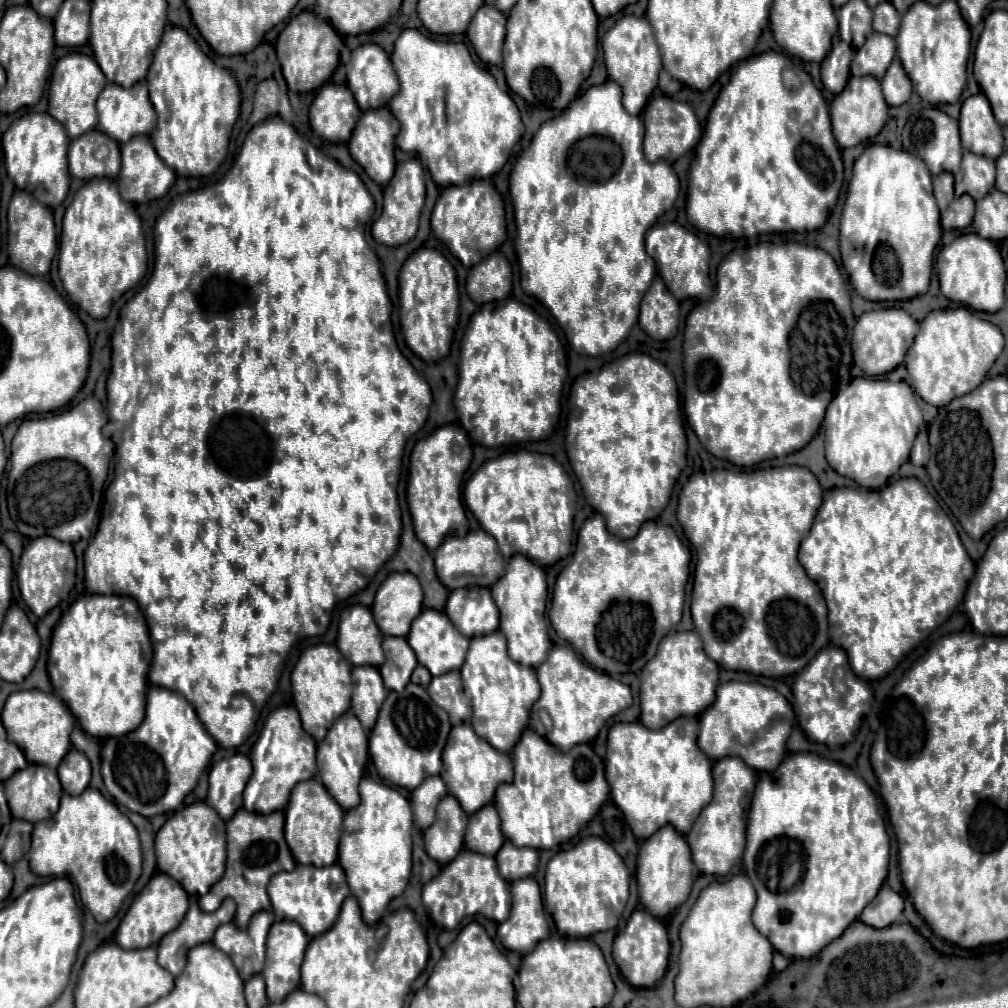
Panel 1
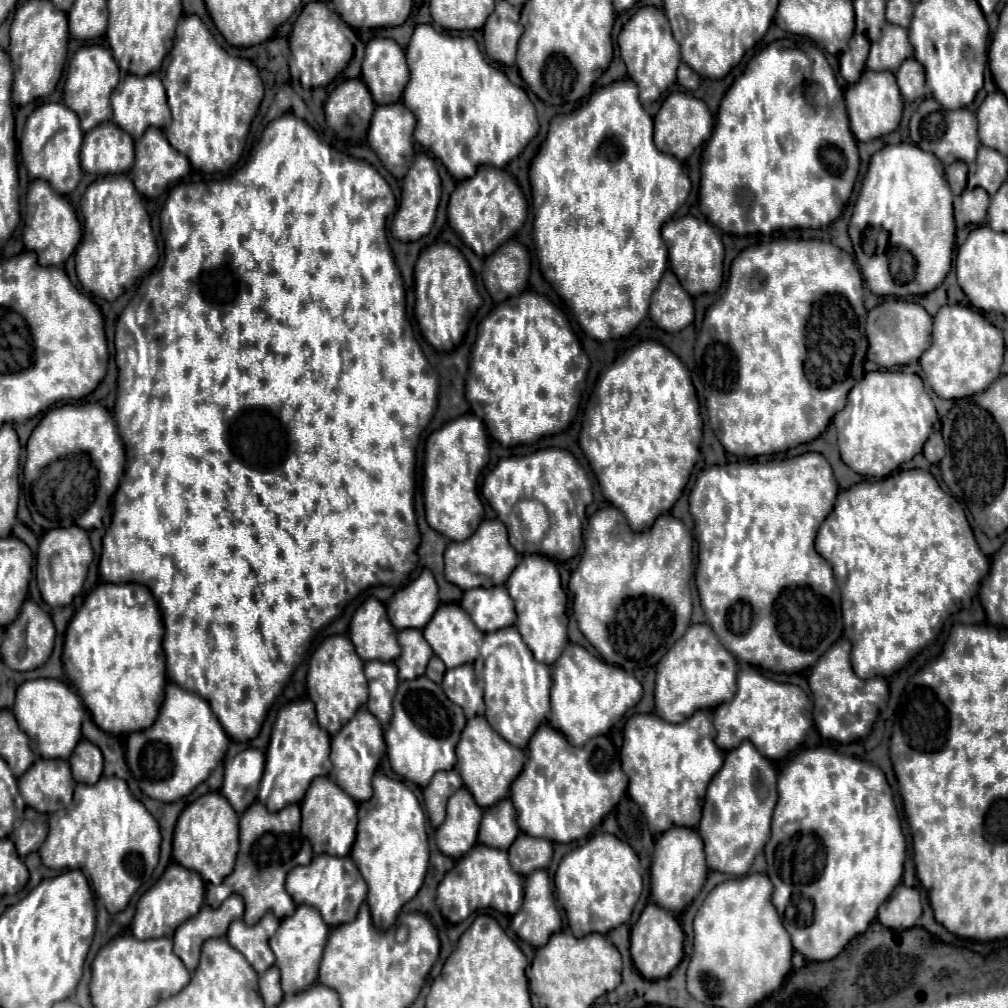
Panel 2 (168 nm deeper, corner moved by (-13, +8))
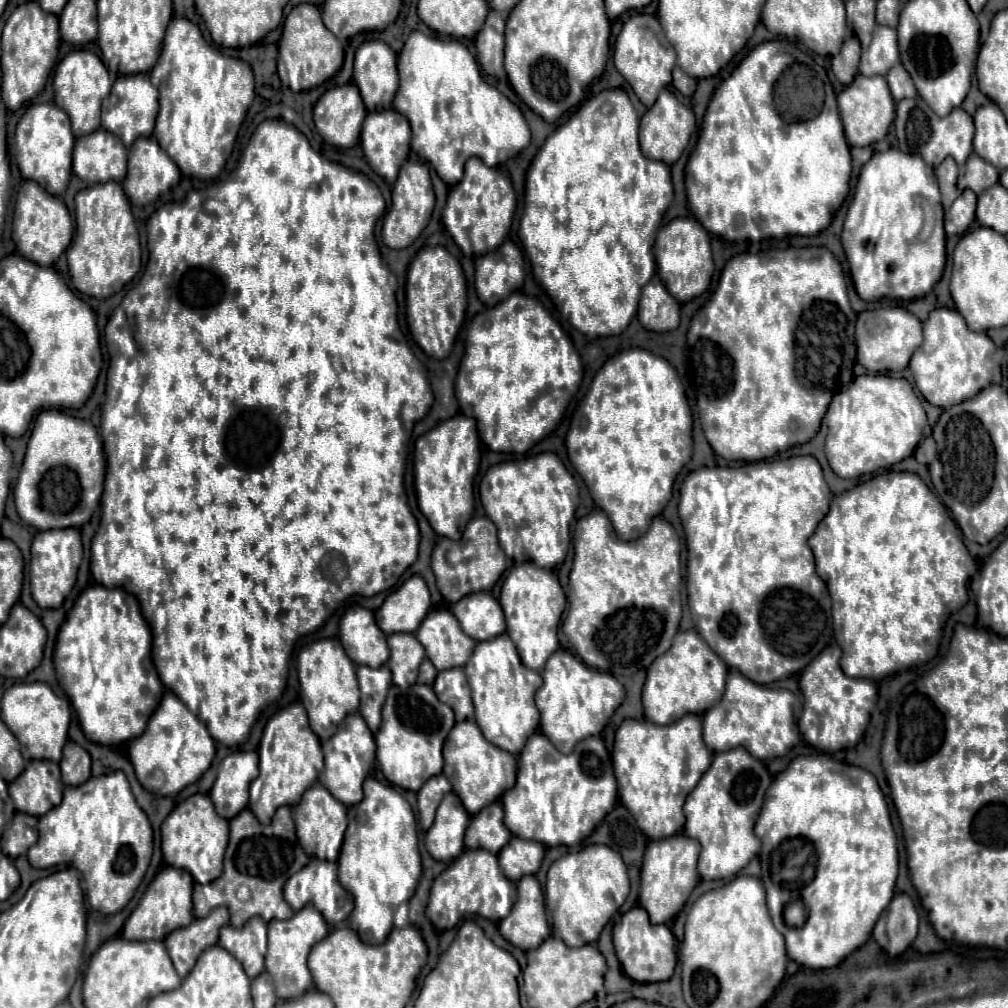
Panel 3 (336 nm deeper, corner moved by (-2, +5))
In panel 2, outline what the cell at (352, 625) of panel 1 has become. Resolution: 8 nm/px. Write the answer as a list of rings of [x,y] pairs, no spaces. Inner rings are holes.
[[[368,598],[352,616],[350,640],[362,660],[392,662],[398,658],[398,632],[376,598]]]

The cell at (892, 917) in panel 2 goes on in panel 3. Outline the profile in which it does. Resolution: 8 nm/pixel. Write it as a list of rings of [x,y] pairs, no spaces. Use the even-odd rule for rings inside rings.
[[[897,893],[873,929],[873,939],[889,953],[903,953],[917,935],[917,911],[907,893]]]

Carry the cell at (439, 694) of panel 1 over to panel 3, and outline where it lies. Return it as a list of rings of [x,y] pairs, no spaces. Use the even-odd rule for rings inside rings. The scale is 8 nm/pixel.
[[[461,667],[439,671],[437,679],[433,683],[435,695],[439,695],[439,701],[447,703],[453,711],[457,721],[473,719],[473,703],[471,703],[471,691],[467,687],[465,671]]]

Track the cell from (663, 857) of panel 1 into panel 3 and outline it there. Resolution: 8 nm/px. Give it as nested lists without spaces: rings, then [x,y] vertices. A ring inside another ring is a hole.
[[[673,835],[667,839],[651,841],[647,845],[643,867],[641,867],[641,889],[639,903],[649,913],[651,923],[669,923],[685,905],[693,887],[699,881],[697,875],[699,843],[687,835]]]

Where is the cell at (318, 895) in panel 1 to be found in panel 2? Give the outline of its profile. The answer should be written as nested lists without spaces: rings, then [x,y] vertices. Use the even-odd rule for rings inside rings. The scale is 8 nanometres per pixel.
[[[320,854],[320,856],[314,856],[314,860],[308,866],[298,866],[288,874],[286,890],[294,898],[296,904],[306,904],[306,906],[318,908],[318,912],[322,912],[322,918],[326,920],[326,924],[338,926],[338,924],[354,920],[360,904],[366,900],[368,888],[366,888],[362,874],[356,868],[356,864],[348,856],[338,858],[338,856]]]

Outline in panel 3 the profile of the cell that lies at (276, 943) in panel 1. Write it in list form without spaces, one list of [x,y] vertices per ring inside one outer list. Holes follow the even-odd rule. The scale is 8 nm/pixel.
[[[303,907],[287,921],[273,919],[267,931],[267,953],[265,953],[265,969],[273,977],[275,993],[281,999],[291,999],[303,995],[307,989],[313,987],[311,973],[307,969],[307,955],[315,943],[319,943],[329,933],[329,925],[325,923],[323,915],[315,911],[315,907]]]

